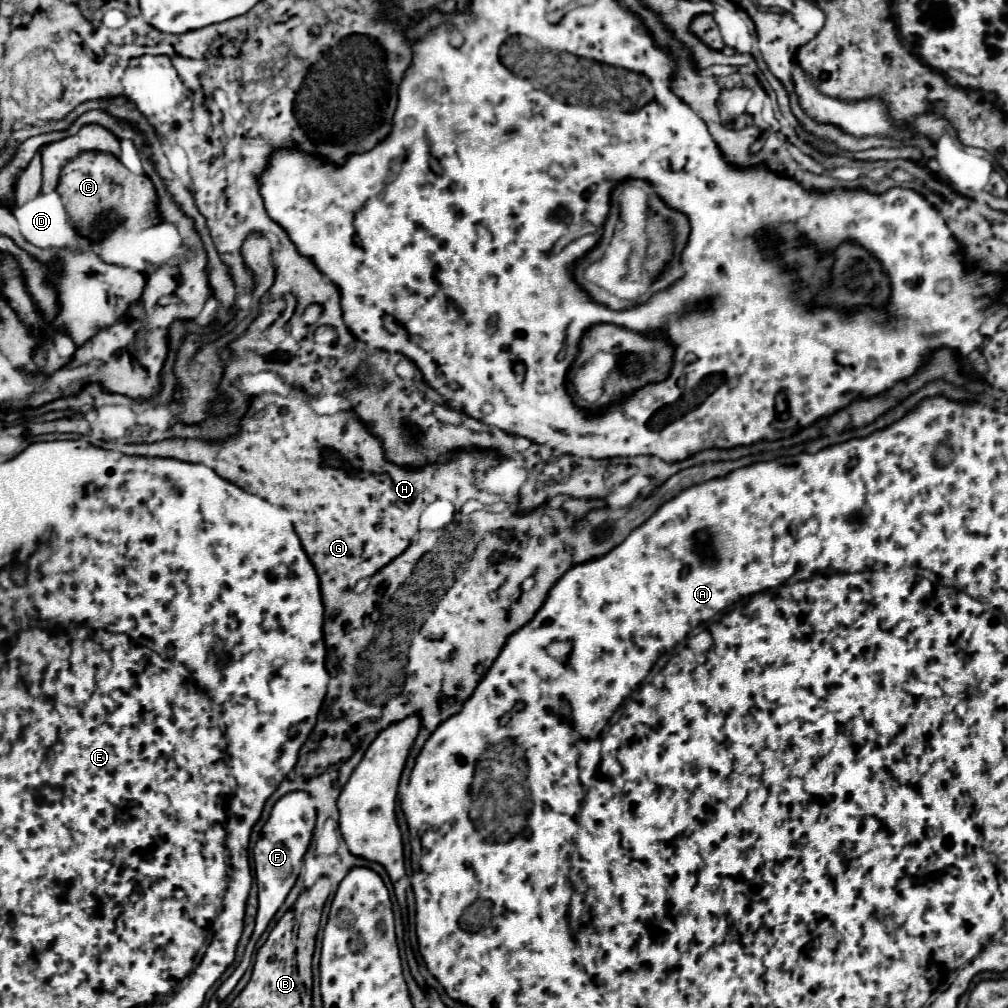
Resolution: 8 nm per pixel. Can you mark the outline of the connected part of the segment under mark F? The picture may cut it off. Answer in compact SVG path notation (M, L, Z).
M289 792L275 802L269 820L263 826L263 836L257 840L257 844L253 848L255 878L257 878L257 886L259 886L259 910L257 910L257 918L255 918L255 930L245 948L240 964L217 989L216 997L218 999L225 999L231 993L239 982L239 978L243 976L243 972L250 966L255 942L259 940L259 936L263 934L263 930L267 928L267 924L271 922L271 918L275 916L275 912L279 910L279 906L283 904L291 886L297 880L303 854L313 836L313 828L315 828L315 808L313 808L313 800L307 792Z

